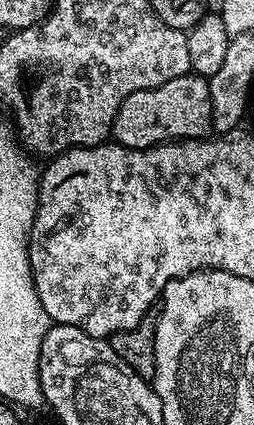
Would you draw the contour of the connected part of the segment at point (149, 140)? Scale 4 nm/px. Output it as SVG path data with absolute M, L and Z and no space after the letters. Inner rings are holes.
M195 75L170 79L162 87L146 91L134 91L118 107L118 115L112 124L111 136L115 144L131 149L149 149L163 145L165 141L200 139L212 129L212 104L205 78Z

